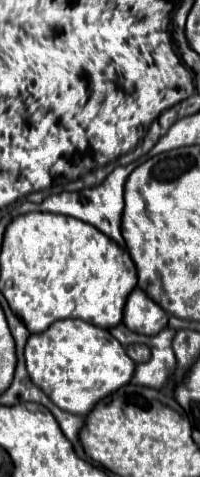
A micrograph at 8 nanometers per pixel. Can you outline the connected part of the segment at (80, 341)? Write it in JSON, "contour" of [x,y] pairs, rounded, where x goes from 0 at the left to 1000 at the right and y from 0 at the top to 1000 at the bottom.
{"contour":[[[405,669],[265,677],[235,694],[155,702],[125,727],[145,790],[235,832],[315,862],[435,874],[515,836],[635,807],[675,786],[675,761],[635,748],[625,727],[505,686]]]}

